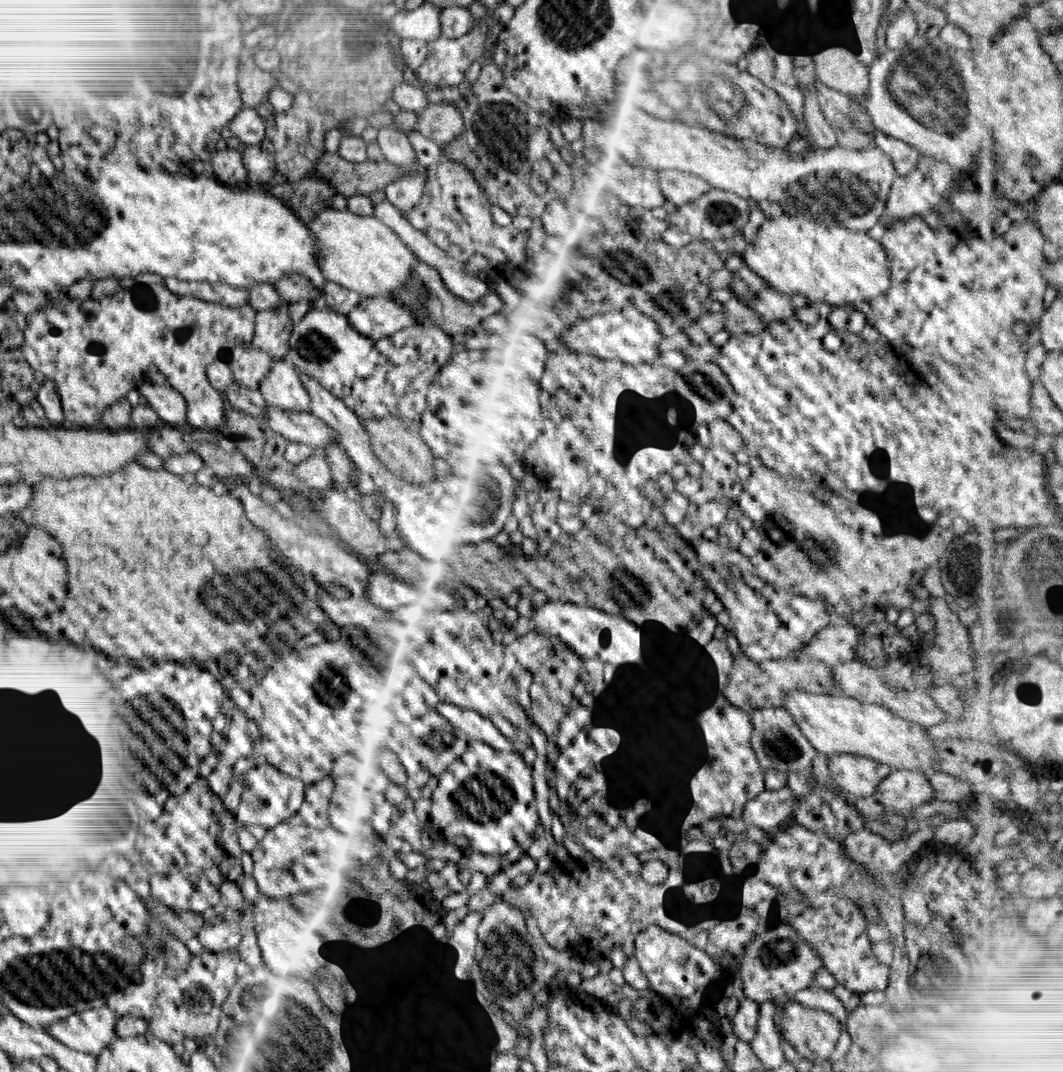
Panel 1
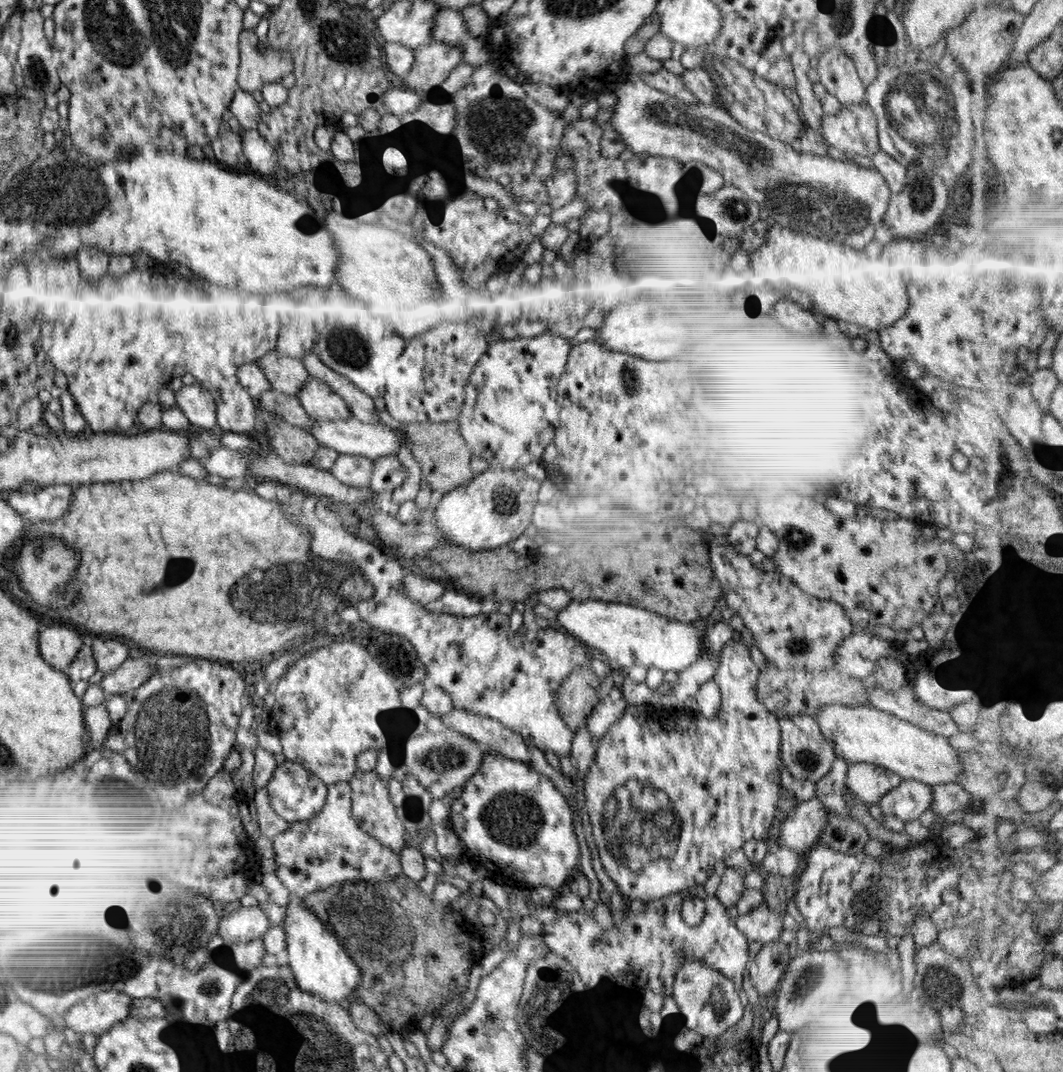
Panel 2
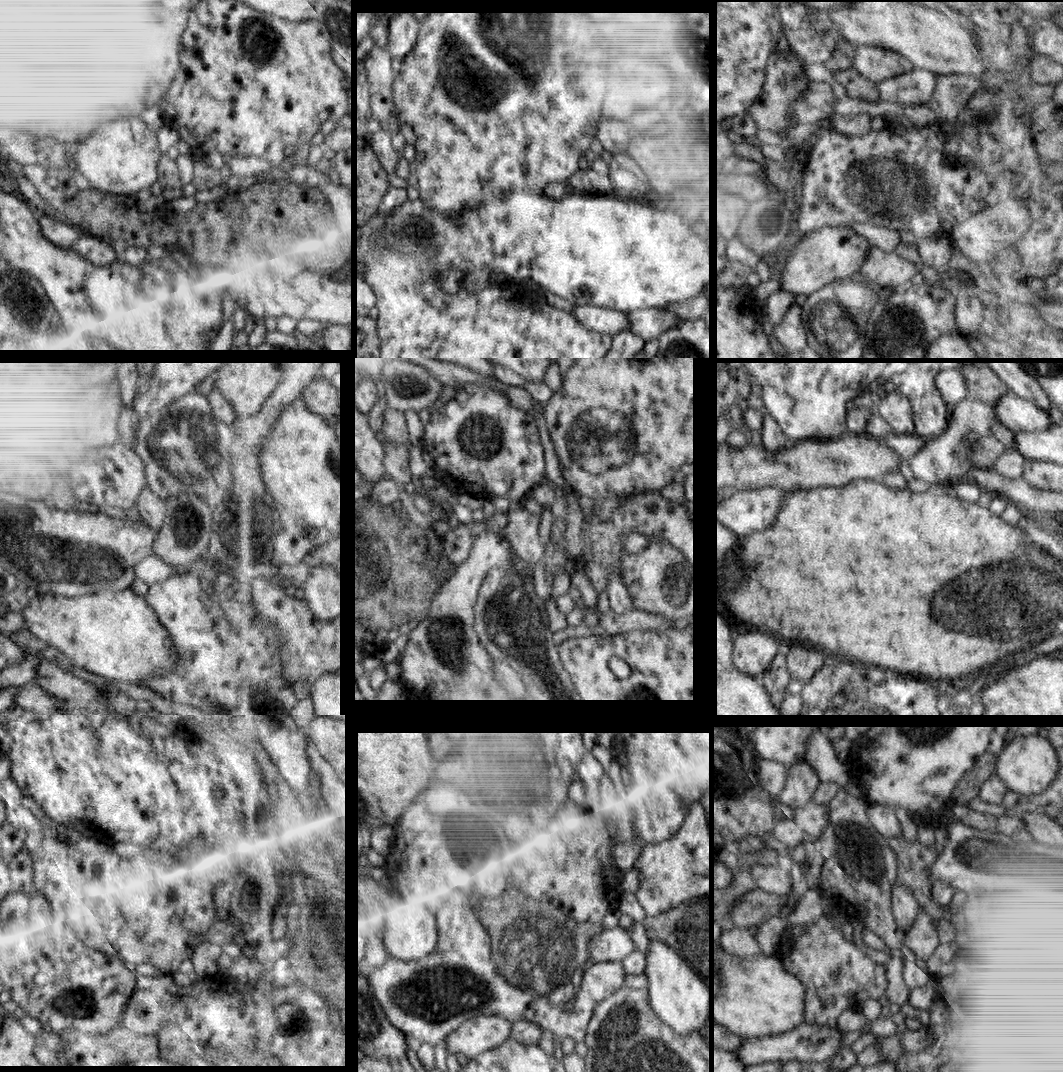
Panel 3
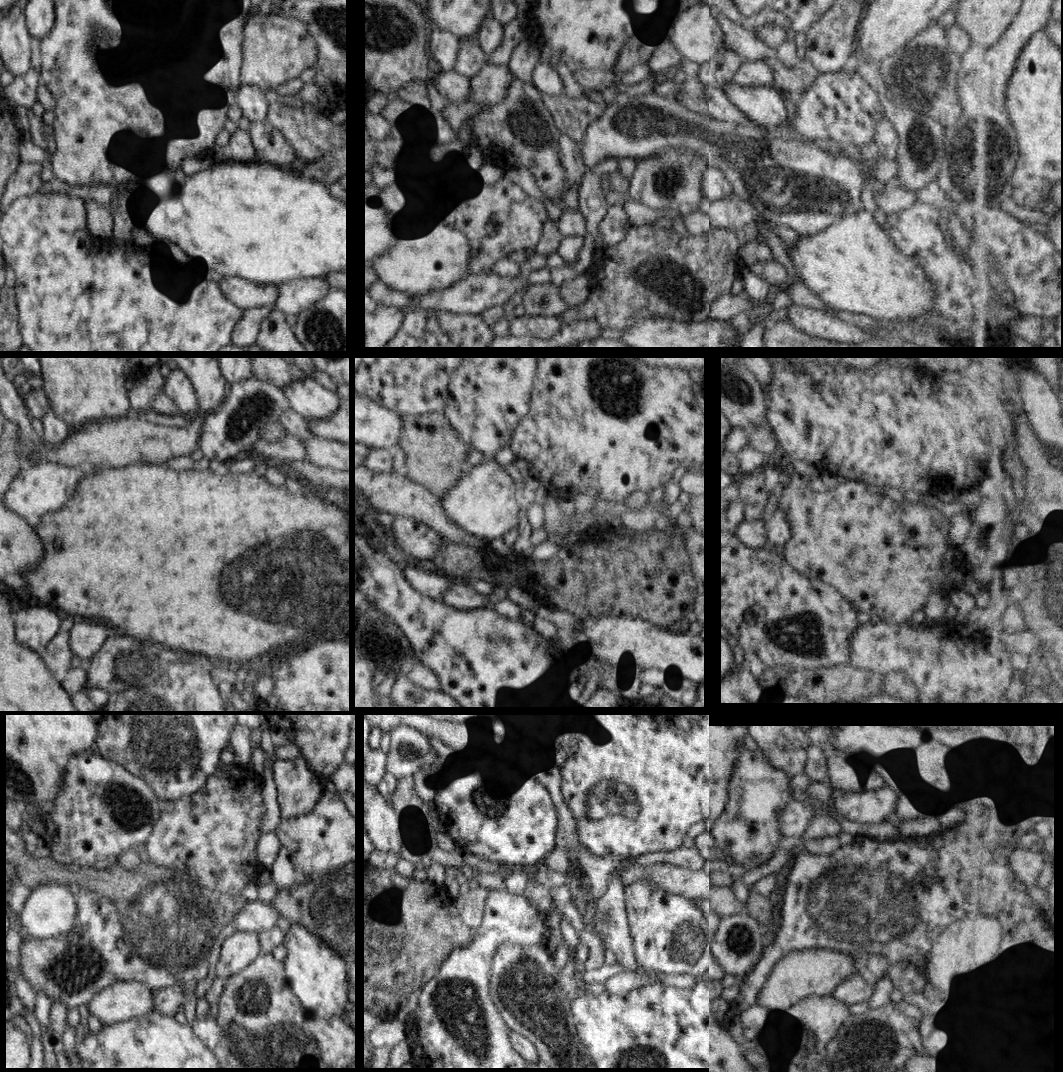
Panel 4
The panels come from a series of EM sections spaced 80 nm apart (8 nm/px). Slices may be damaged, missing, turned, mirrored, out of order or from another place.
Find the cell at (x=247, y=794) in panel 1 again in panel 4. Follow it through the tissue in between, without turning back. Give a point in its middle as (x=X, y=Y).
(x=299, y=788)

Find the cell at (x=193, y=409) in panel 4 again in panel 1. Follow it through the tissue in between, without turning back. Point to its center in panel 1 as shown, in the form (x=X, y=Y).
(x=169, y=404)

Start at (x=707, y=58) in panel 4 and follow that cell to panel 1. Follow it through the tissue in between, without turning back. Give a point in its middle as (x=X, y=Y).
(x=668, y=26)

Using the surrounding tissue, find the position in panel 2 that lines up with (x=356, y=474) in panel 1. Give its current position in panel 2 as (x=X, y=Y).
(x=387, y=476)

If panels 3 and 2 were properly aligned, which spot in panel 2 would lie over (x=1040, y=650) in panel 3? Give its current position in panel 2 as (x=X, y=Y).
(x=340, y=641)

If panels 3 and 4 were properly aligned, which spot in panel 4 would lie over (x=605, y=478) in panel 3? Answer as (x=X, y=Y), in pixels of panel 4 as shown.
(x=615, y=842)

